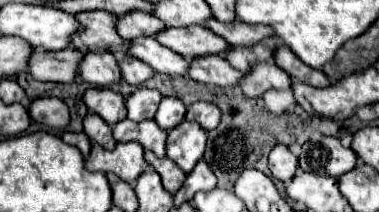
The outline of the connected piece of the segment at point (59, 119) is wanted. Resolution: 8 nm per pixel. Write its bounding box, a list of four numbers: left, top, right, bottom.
[28,97,70,129]

